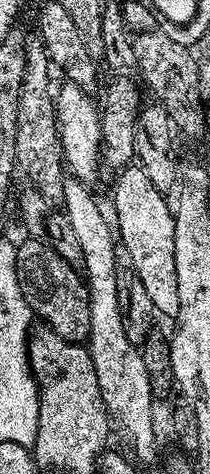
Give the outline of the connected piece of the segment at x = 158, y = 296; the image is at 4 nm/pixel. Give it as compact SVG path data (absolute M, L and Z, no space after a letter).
M138 164L124 166L122 170L118 171L115 182L115 218L113 214L113 222L117 227L117 238L120 243L123 243L126 251L129 252L130 259L133 260L133 268L137 272L137 276L141 278L141 283L145 286L146 295L152 301L152 308L155 312L161 313L167 317L167 320L174 319L175 313L179 311L179 301L177 300L177 256L173 252L173 224L175 223L175 216L173 213L172 203L167 203L164 191L153 188L153 180L149 180L149 176L145 176L145 172Z

